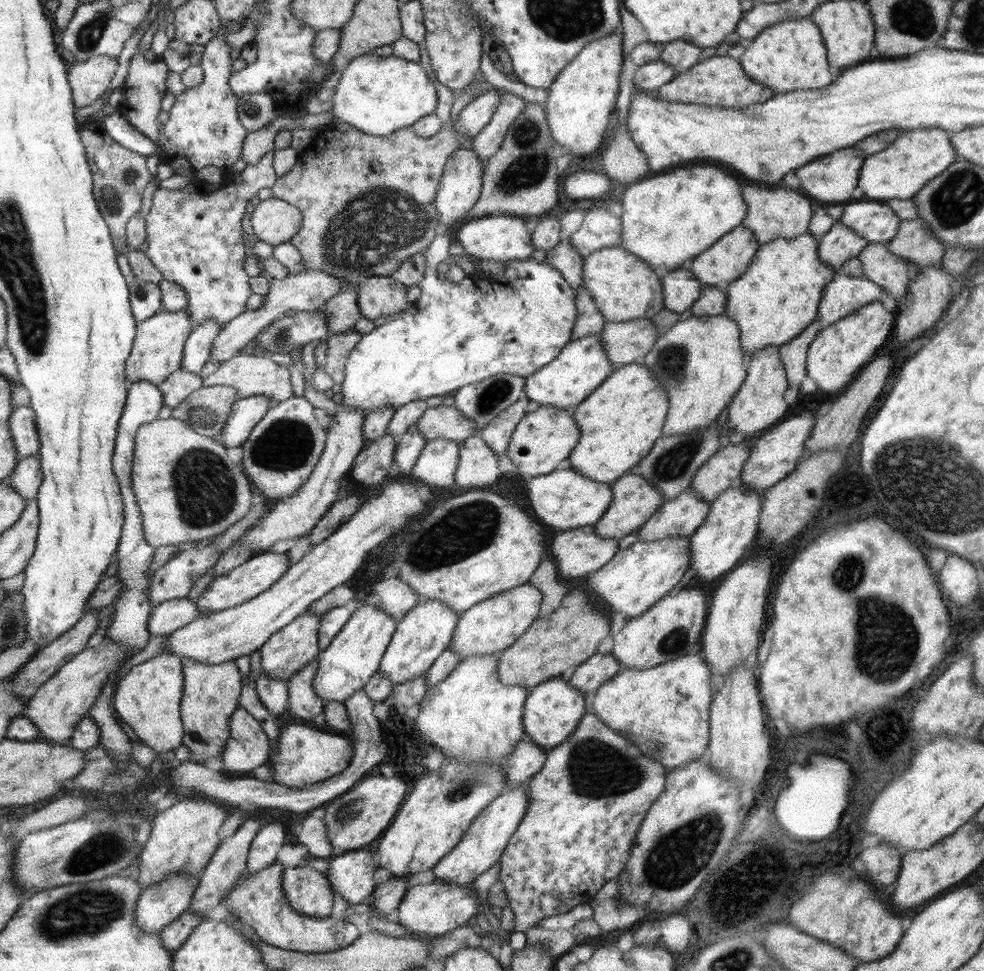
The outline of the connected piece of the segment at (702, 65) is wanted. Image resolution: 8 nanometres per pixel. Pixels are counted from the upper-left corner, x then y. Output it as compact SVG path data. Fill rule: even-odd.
M730 55L712 56L691 66L688 70L679 74L653 91L662 100L668 102L691 102L692 104L705 104L706 106L721 106L722 108L744 108L766 102L773 97L773 90L754 82L744 72L740 61Z

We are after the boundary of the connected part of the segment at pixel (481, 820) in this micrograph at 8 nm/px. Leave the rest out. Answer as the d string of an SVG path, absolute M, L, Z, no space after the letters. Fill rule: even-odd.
M526 783L508 786L506 792L496 797L482 813L476 817L460 842L432 867L435 878L453 882L453 884L470 884L477 876L492 868L500 860L509 838L517 829L529 803Z

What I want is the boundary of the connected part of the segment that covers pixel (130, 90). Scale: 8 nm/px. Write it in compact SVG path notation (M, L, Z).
M152 49L140 51L130 59L128 74L123 84L124 104L128 106L128 112L124 118L136 128L141 134L156 142L160 134L160 124L158 117L160 114L160 103L167 91L166 78L169 68L165 65L162 56L156 55Z

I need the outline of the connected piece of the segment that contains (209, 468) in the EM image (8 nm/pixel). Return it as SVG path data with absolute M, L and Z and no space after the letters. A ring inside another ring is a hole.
M176 418L157 419L139 426L135 436L132 490L138 503L144 538L155 549L159 546L196 542L218 536L250 512L252 498L251 481L240 471L239 462L229 457L228 448L216 443L208 435L198 434L184 421Z

